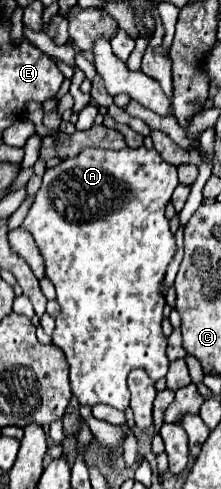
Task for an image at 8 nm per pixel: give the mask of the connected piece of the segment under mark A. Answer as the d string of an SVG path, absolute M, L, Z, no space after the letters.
M144 146L142 148L136 148L136 150L130 150L130 148L124 148L124 150L102 150L102 148L84 148L76 158L70 158L70 160L64 160L60 162L56 168L50 168L46 170L44 174L44 180L42 180L42 186L36 194L36 200L24 220L24 228L34 236L42 256L44 256L44 264L46 264L46 276L50 278L50 282L54 284L56 288L56 300L60 304L60 316L56 318L56 328L54 328L54 334L52 334L52 344L58 346L66 358L68 358L68 364L70 364L70 388L72 388L72 394L80 400L80 404L88 404L88 406L94 406L94 404L108 404L116 410L126 410L128 404L130 404L130 392L128 392L128 386L126 386L126 376L130 370L134 368L144 368L148 372L148 376L152 380L160 380L166 376L166 370L168 370L168 358L166 358L166 336L162 334L162 308L164 308L164 298L160 296L160 282L166 274L166 268L174 256L174 250L176 250L176 238L174 234L170 232L170 224L164 216L164 210L166 210L166 204L170 202L170 196L174 192L174 188L178 186L178 176L176 176L176 168L172 168L172 164L166 164L160 154L156 150L146 150Z

